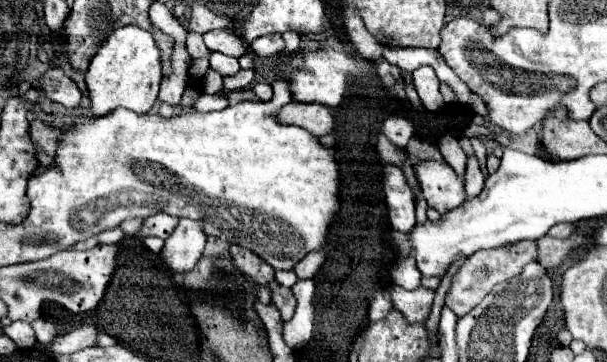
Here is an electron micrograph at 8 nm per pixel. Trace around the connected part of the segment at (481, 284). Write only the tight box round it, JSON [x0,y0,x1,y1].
[445,240,537,318]

